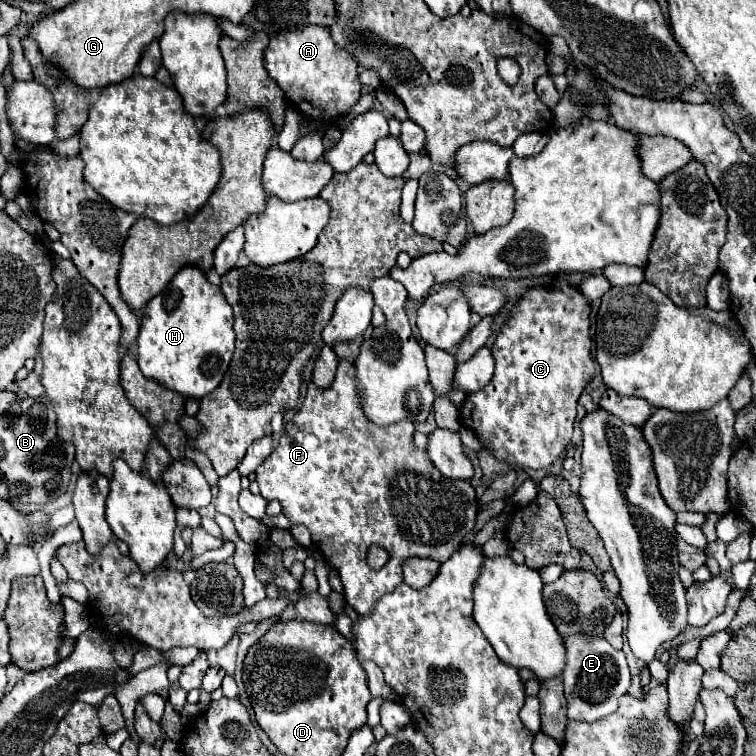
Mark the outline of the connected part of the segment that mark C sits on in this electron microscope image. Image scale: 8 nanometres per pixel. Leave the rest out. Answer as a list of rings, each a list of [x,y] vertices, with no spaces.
[[[557,282],[551,288],[531,288],[513,308],[507,324],[497,334],[491,348],[495,358],[493,380],[485,388],[465,398],[459,408],[459,420],[461,426],[471,430],[483,442],[483,448],[499,462],[525,470],[545,470],[567,450],[577,416],[575,408],[579,394],[593,378],[597,368],[595,360],[591,358],[589,312],[591,302],[567,282]]]

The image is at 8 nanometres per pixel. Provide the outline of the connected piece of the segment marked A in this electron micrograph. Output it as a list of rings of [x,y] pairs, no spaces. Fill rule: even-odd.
[[[305,26],[295,32],[269,36],[263,62],[269,78],[277,82],[285,98],[293,102],[307,120],[333,124],[339,116],[345,116],[361,96],[359,64],[351,54],[335,46],[327,26]]]

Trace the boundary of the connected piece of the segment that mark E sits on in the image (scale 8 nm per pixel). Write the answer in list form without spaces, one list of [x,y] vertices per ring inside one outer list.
[[[589,634],[567,636],[565,646],[567,666],[563,672],[563,682],[569,720],[595,722],[611,714],[619,706],[619,698],[625,696],[629,690],[629,668],[625,662],[625,654],[621,650],[615,650],[607,640]]]

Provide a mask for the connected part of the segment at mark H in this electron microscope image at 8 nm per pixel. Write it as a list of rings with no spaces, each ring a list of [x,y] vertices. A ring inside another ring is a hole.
[[[185,266],[167,288],[143,310],[137,336],[137,362],[147,378],[155,378],[165,388],[185,398],[203,398],[213,392],[233,358],[235,332],[233,310],[219,286],[205,278],[197,266]]]

